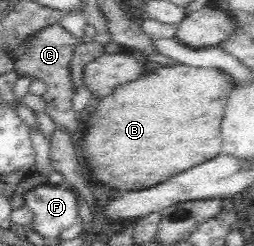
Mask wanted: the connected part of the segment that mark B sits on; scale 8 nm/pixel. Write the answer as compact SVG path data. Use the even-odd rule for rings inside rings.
M183 64L149 66L138 80L118 86L112 94L97 99L96 110L87 116L87 131L81 147L90 164L90 172L108 186L139 191L216 158L222 148L220 124L224 118L224 102L232 90L234 80L220 69Z

